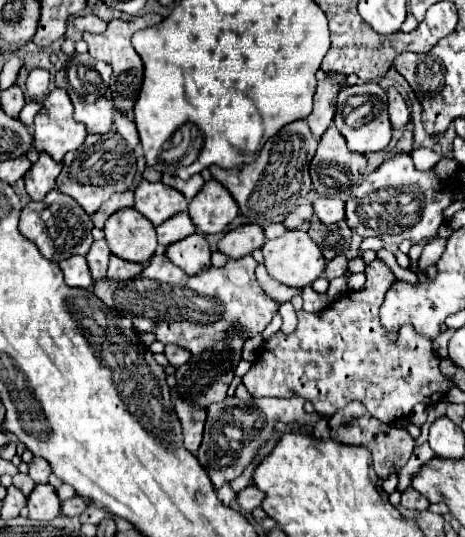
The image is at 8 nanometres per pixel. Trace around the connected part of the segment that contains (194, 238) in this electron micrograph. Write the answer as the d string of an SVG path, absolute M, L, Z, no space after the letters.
M190 234L178 240L178 244L170 244L166 256L188 274L196 274L210 266L210 246L202 234Z

